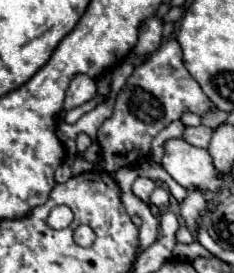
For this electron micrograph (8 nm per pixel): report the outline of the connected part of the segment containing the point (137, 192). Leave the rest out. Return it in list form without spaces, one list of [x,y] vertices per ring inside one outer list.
[[[138,176],[138,178],[134,180],[134,184],[132,184],[134,196],[140,198],[142,202],[146,202],[148,206],[150,206],[150,196],[152,196],[154,188],[156,188],[156,184],[154,184],[150,178],[144,178],[144,176]]]

